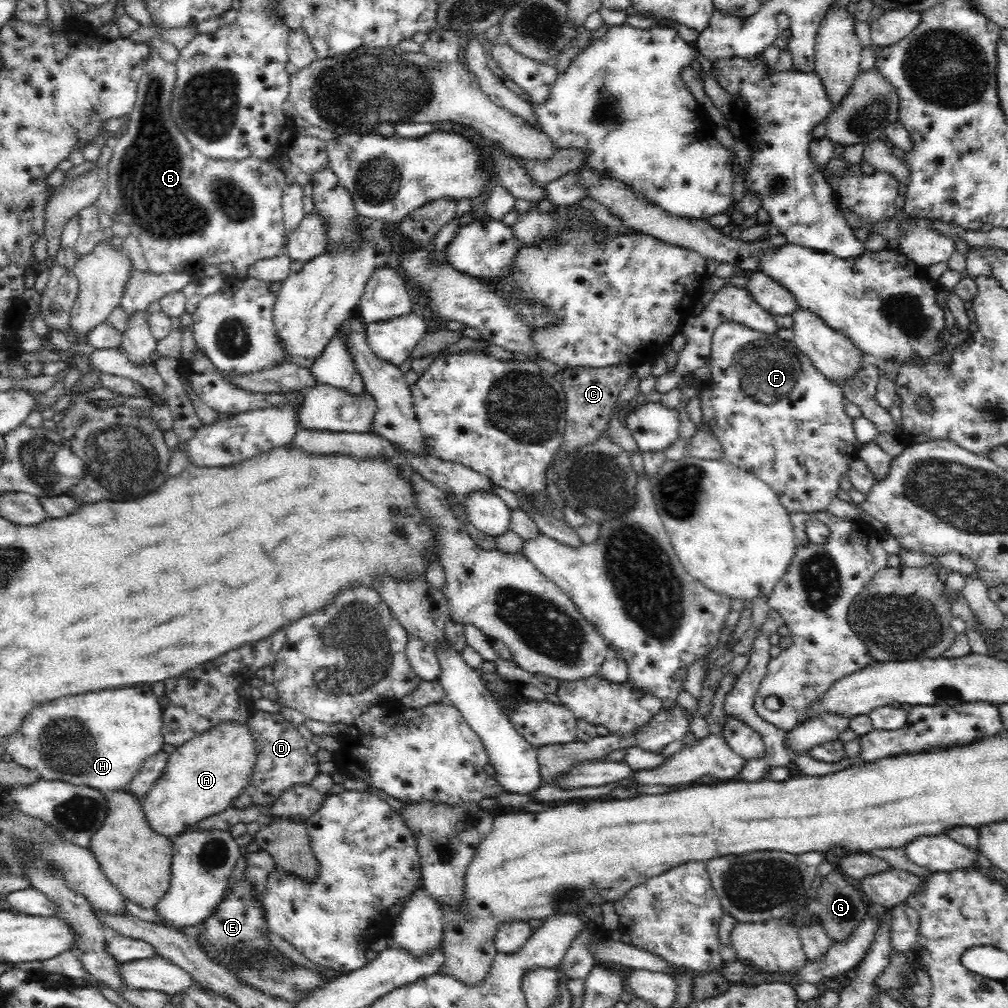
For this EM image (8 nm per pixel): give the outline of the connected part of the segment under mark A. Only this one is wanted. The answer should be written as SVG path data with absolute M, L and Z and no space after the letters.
M221 723L210 730L188 740L182 746L176 747L169 759L162 776L154 782L149 792L140 798L142 810L149 826L159 835L169 839L184 834L190 827L196 826L201 820L224 812L232 806L234 798L249 784L250 774L257 762L257 742L252 732L240 723Z

